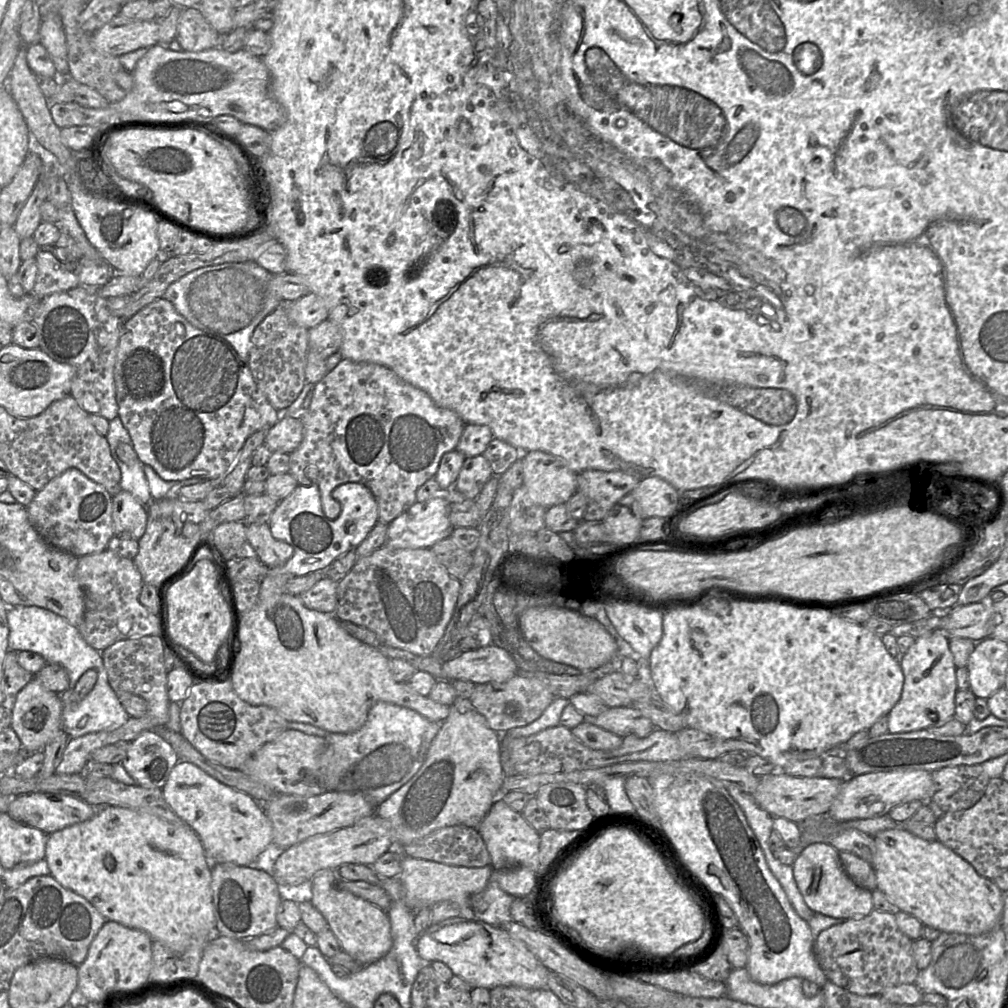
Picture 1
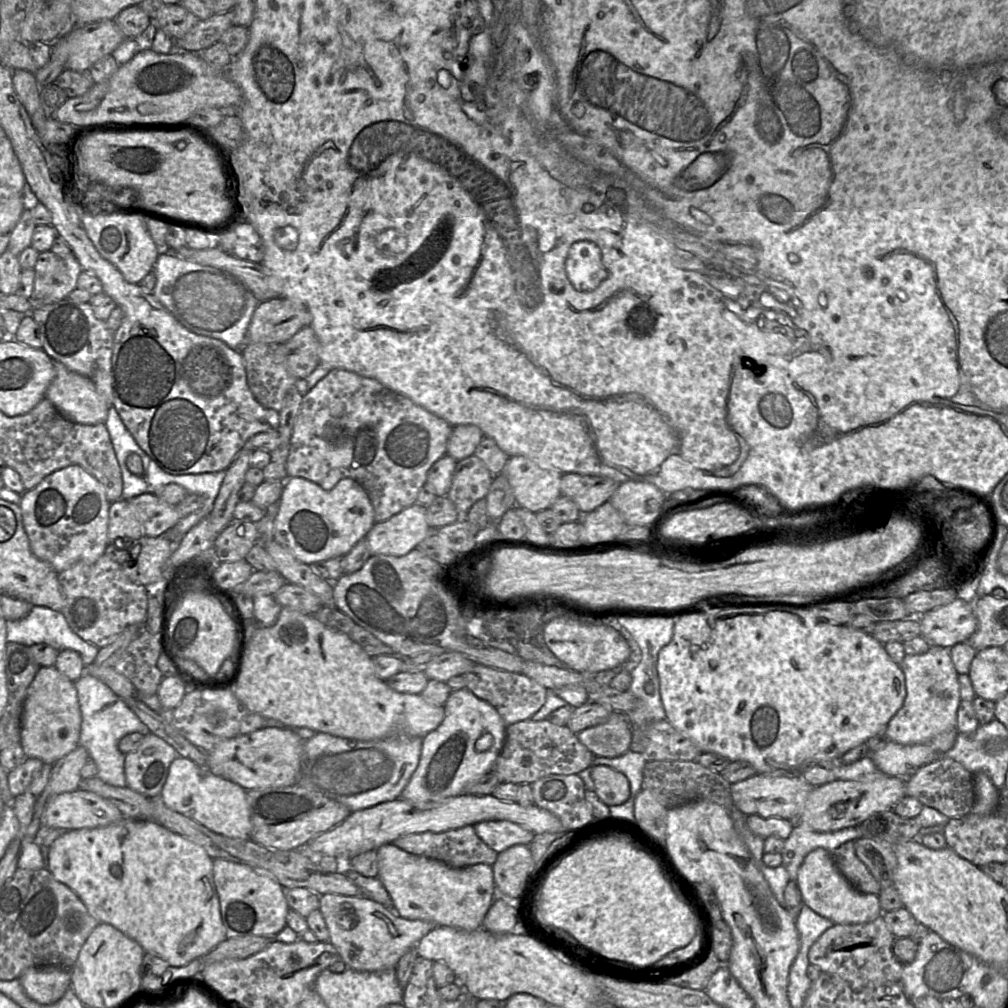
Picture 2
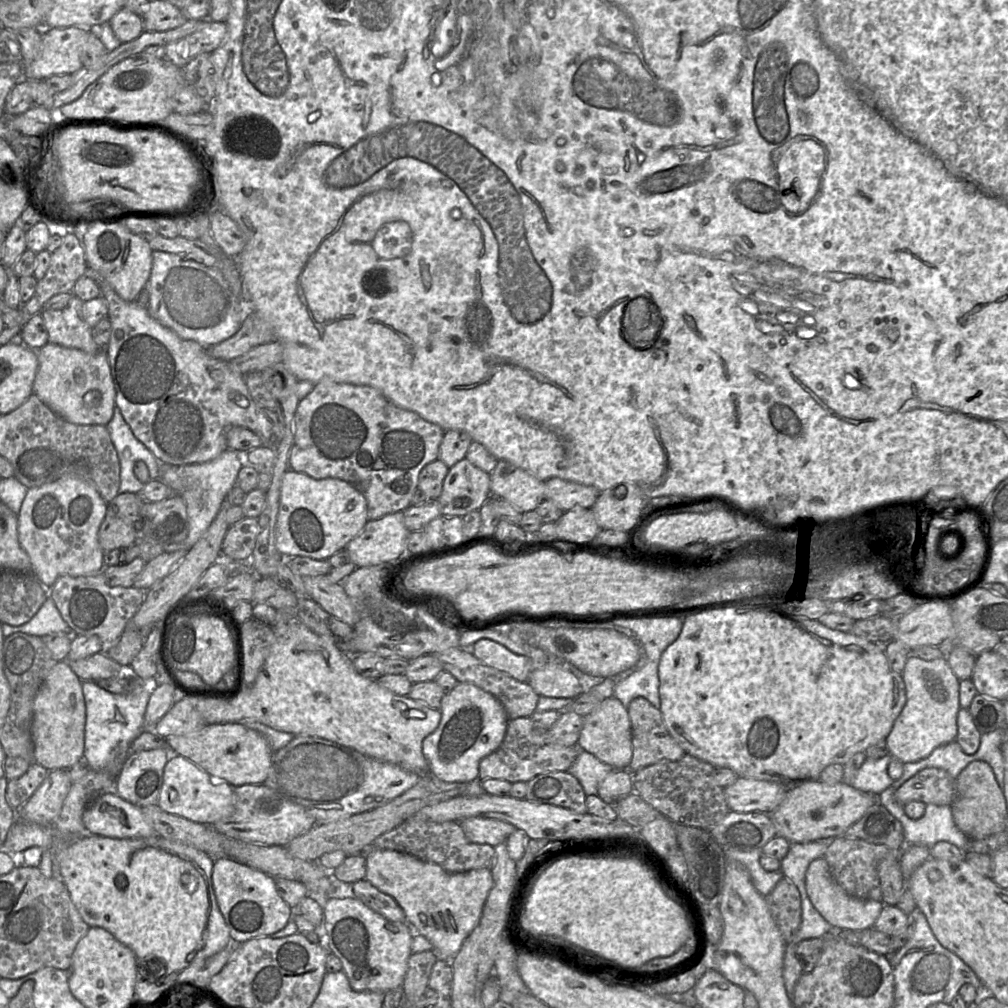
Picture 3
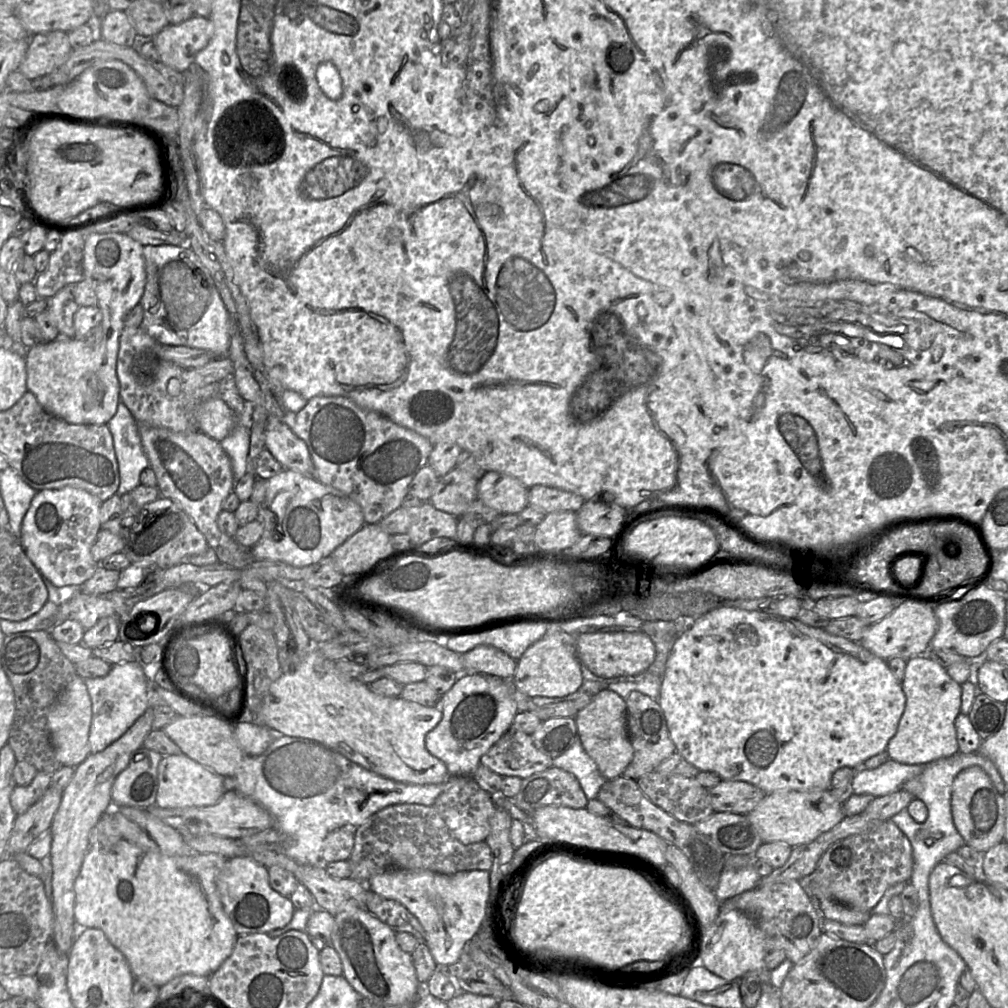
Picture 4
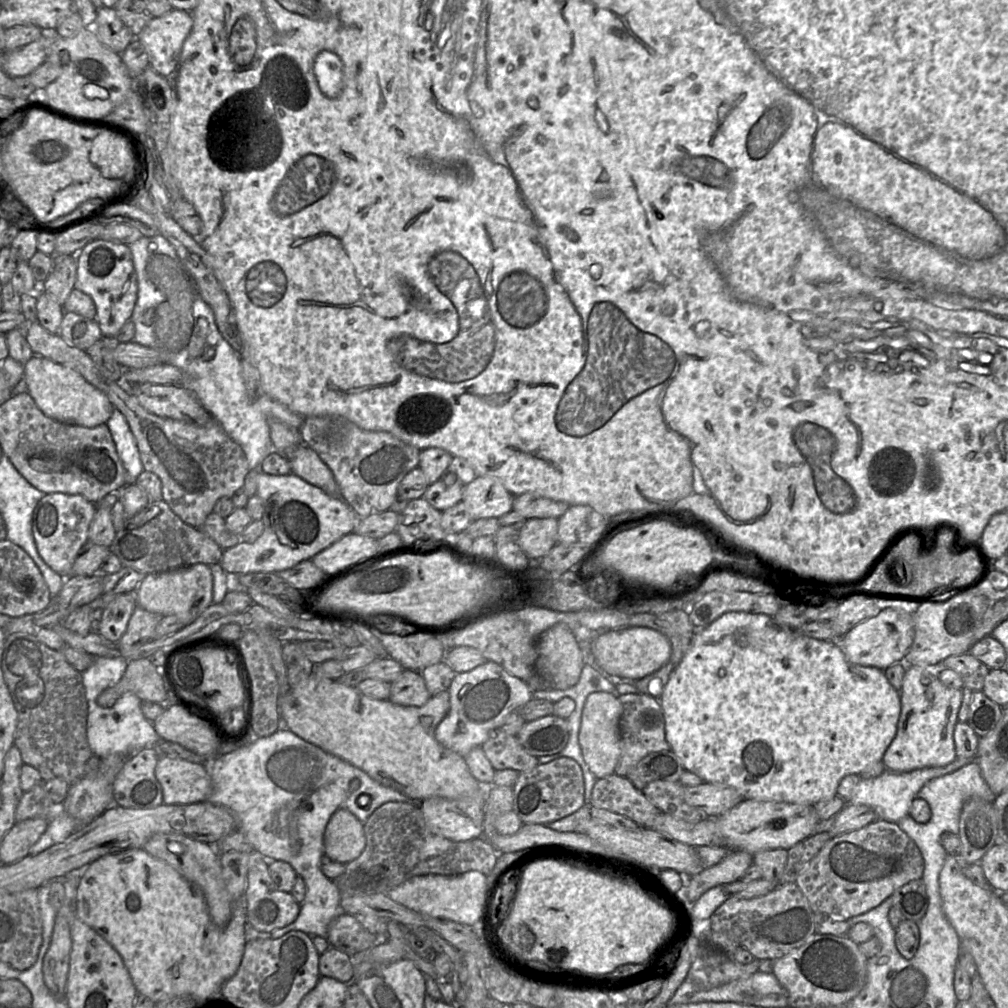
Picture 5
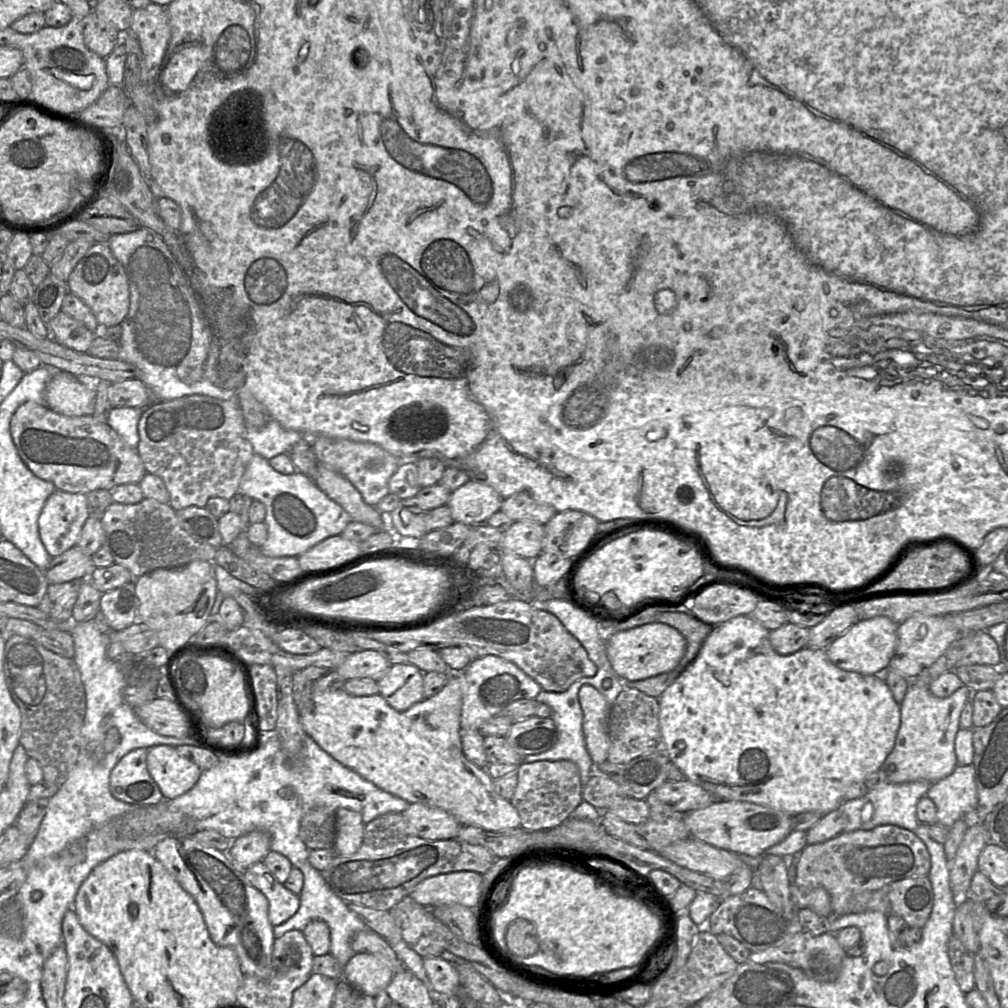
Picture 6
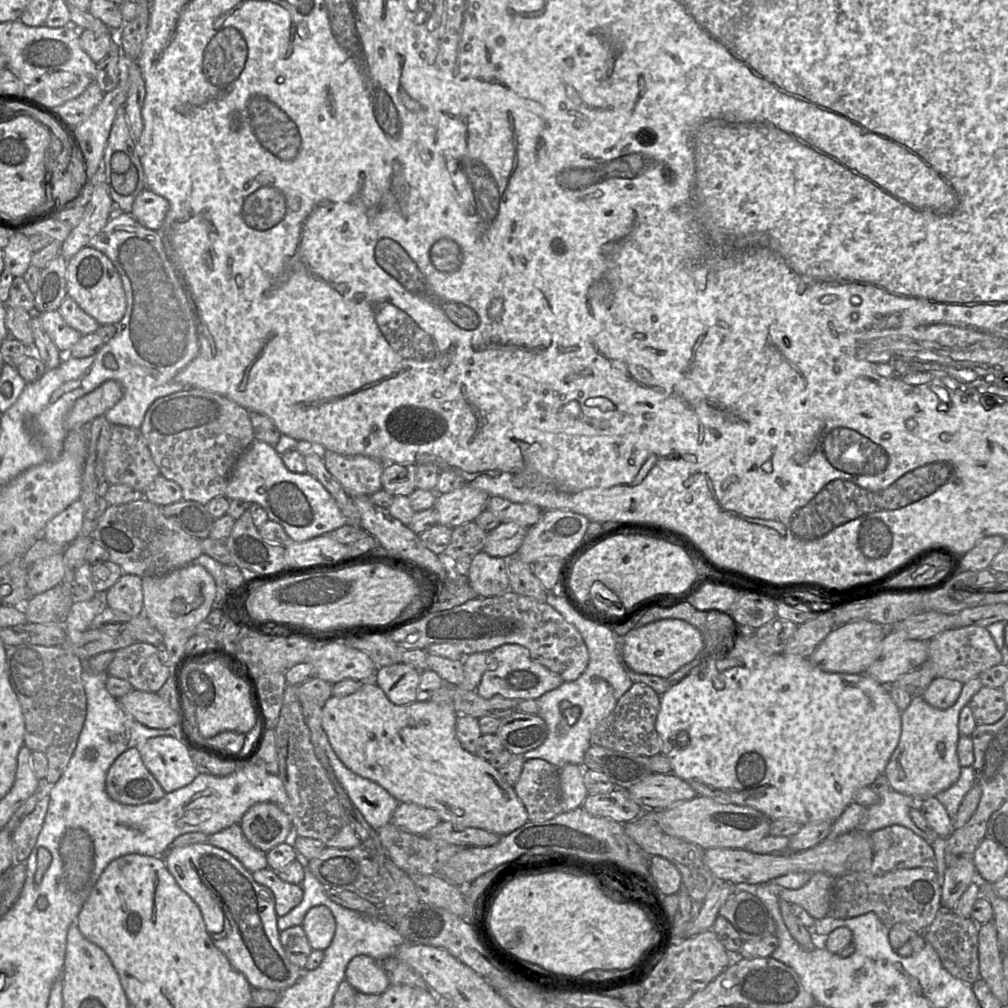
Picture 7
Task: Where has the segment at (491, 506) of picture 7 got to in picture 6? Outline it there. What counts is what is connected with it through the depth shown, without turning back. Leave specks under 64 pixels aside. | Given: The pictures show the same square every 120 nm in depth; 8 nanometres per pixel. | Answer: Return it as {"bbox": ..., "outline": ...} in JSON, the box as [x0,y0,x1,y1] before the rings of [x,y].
{"bbox":[500,492,557,525],"outline":[[[526,492],[503,498],[500,511],[515,522],[531,521],[540,525],[546,525],[557,513],[553,506],[535,501]]]}

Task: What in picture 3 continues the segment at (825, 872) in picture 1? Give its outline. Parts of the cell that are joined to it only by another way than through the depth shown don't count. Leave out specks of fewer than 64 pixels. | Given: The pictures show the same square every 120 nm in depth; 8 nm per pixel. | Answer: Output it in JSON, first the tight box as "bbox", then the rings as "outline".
{"bbox":[805,857,884,931],"outline":[[[824,857],[810,863],[805,876],[805,885],[811,903],[834,929],[854,931],[871,929],[884,906],[882,901],[863,900],[849,895],[833,879]]]}

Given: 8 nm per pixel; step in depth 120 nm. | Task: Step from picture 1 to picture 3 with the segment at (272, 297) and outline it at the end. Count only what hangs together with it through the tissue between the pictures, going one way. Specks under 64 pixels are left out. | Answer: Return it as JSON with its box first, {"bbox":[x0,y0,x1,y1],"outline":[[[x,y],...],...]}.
{"bbox":[145,250,254,348],"outline":[[[153,250],[153,260],[152,260],[152,269],[151,274],[148,279],[147,284],[145,287],[149,291],[149,303],[147,306],[147,311],[149,315],[155,319],[157,322],[159,322],[164,327],[172,330],[175,334],[177,334],[181,339],[183,340],[192,340],[194,342],[199,343],[204,348],[208,348],[217,344],[220,344],[221,342],[233,337],[237,334],[239,329],[241,328],[243,322],[245,319],[254,311],[254,306],[251,302],[251,300],[248,298],[248,294],[245,293],[245,297],[237,297],[231,290],[228,282],[224,278],[223,274],[220,270],[217,268],[211,268],[208,266],[205,266],[202,263],[199,263],[195,260],[190,259],[190,257],[187,256],[187,254],[175,254],[175,253],[168,253],[163,252],[160,250]]]}

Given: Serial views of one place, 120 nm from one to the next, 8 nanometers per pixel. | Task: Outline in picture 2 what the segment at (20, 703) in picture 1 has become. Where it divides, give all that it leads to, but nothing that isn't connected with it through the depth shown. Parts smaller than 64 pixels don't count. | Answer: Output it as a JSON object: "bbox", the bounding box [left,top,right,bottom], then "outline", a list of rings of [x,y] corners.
{"bbox":[21,666,81,765],"outline":[[[55,666],[41,667],[28,688],[23,705],[21,745],[27,758],[54,765],[79,746],[81,722],[75,682]]]}

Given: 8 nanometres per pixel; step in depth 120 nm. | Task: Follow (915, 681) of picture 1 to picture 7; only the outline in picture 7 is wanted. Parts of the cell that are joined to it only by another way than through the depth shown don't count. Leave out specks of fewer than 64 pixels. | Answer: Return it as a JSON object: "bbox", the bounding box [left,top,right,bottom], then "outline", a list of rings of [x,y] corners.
{"bbox":[884,677,982,800],"outline":[[[978,677],[970,679],[963,684],[955,704],[945,710],[932,707],[922,696],[912,698],[907,709],[901,712],[900,740],[884,772],[892,790],[911,796],[914,799],[922,800],[928,797],[935,797],[938,793],[948,789],[957,782],[961,770],[957,755],[957,744],[960,737],[958,730],[960,712],[982,687],[982,682]]]}

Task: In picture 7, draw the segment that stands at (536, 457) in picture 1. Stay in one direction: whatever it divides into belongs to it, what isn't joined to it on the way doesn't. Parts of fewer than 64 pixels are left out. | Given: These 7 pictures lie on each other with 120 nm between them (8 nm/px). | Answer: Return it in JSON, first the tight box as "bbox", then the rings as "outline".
{"bbox":[434,485,489,528],"outline":[[[469,485],[446,494],[438,494],[434,505],[438,524],[455,528],[473,522],[486,509],[489,498],[485,492]]]}

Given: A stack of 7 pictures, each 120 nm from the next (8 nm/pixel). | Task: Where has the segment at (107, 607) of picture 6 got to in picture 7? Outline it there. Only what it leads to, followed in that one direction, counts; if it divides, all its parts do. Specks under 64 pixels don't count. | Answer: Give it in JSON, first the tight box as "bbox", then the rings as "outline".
{"bbox":[105,574,143,616],"outline":[[[123,574],[120,579],[105,592],[107,607],[130,616],[143,613],[142,578]]]}

